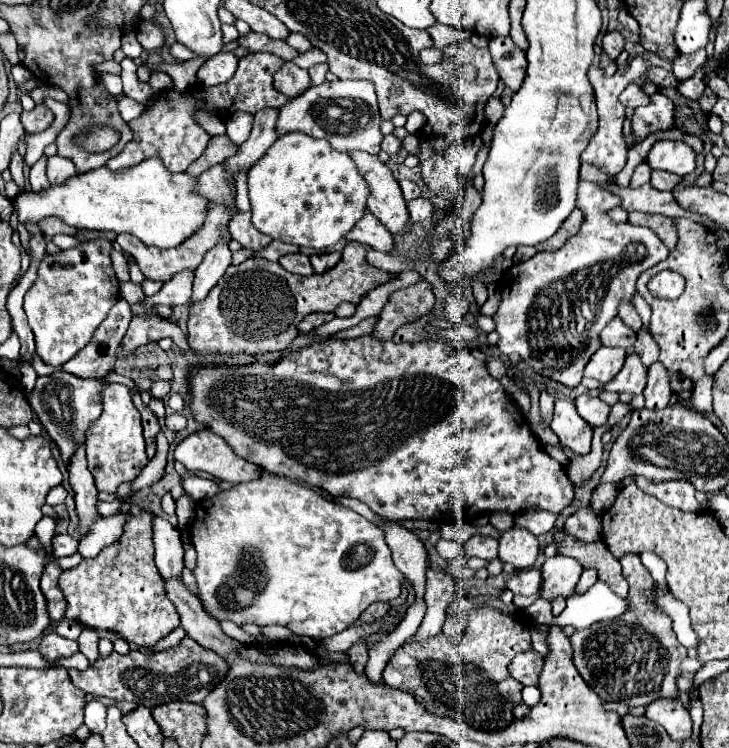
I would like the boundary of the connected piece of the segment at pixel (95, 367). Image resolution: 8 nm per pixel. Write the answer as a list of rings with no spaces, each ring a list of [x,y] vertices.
[[[121,298],[109,312],[109,316],[95,330],[89,344],[67,364],[63,370],[79,378],[103,378],[117,362],[119,340],[123,339],[131,321],[131,306]]]

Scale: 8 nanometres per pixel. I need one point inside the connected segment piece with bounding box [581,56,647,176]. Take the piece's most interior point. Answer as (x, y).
(606, 149)

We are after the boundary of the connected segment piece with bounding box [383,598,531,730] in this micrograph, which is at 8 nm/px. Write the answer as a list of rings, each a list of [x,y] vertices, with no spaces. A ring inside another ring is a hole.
[[[463,598],[453,600],[447,608],[447,612],[469,612],[469,630],[459,646],[443,640],[443,634],[427,642],[405,642],[385,666],[383,680],[391,688],[413,694],[427,712],[457,718],[477,728],[505,728],[505,724],[511,724],[513,720],[513,706],[523,702],[523,684],[511,678],[507,664],[515,654],[531,648],[529,624],[525,620],[509,618],[495,608],[471,610],[471,602]]]

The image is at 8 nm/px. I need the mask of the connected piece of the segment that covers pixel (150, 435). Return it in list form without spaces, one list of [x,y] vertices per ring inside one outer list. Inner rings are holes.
[[[135,394],[132,396],[133,403],[135,407],[141,412],[141,418],[143,418],[143,436],[145,436],[145,442],[147,442],[147,458],[151,460],[157,452],[157,434],[161,430],[159,426],[159,418],[145,406],[140,394]]]

